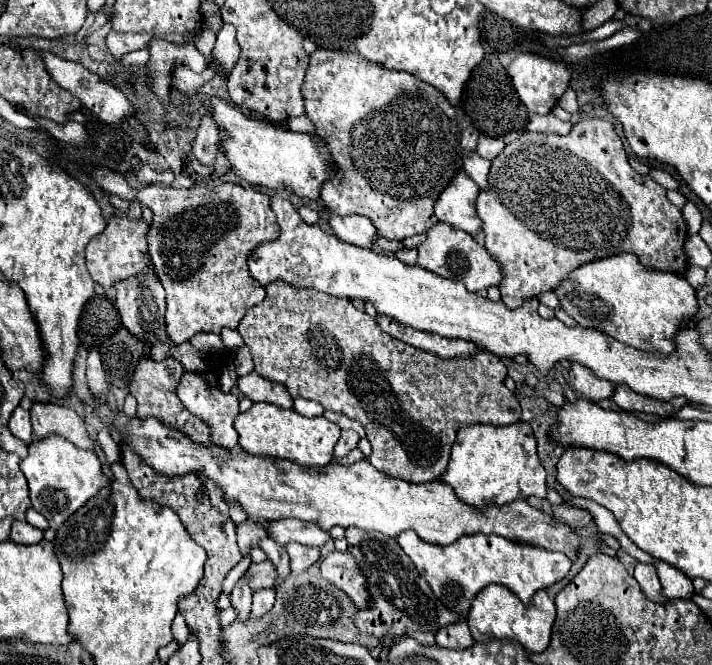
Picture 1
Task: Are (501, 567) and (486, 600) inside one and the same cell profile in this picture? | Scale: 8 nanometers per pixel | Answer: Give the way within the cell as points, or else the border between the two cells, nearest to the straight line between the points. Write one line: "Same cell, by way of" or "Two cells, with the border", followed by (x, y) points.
Two cells, with the border (466, 616), (476, 596), (490, 584), (496, 583), (509, 588), (525, 605), (530, 605), (536, 592), (546, 589)

